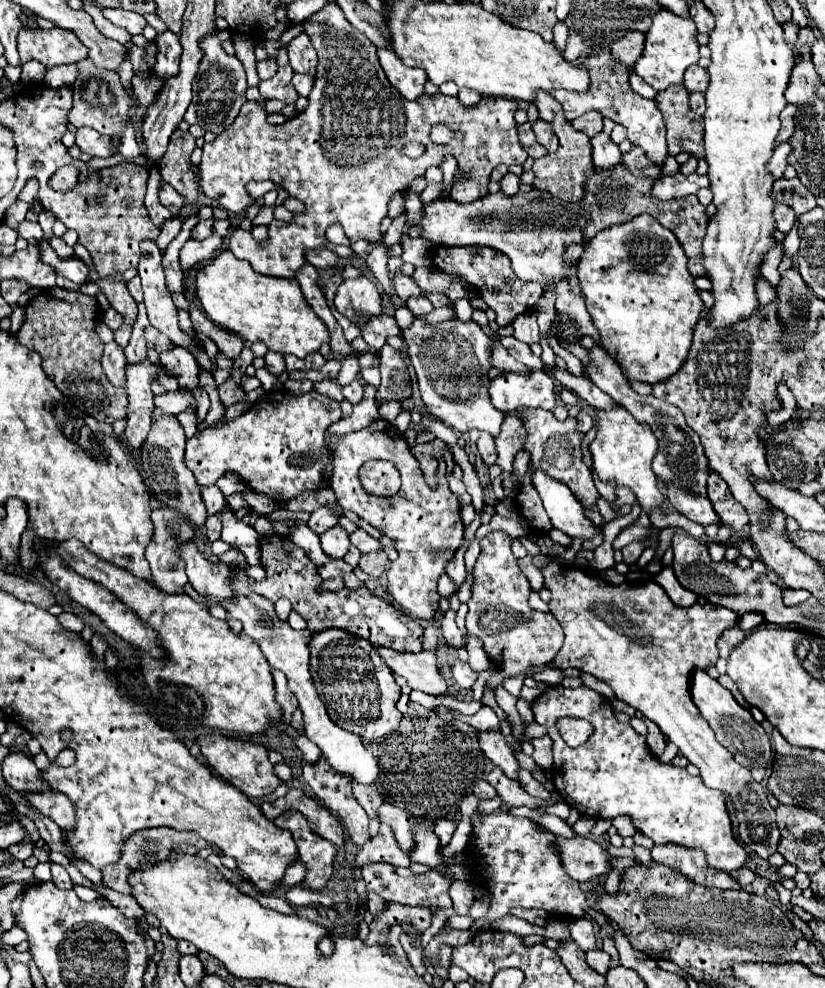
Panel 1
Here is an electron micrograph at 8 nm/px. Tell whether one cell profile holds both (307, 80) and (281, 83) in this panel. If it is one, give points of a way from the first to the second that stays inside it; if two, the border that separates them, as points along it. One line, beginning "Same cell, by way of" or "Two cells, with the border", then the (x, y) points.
Two cells, with the border (294, 73), (291, 83), (293, 84), (293, 87), (295, 87), (297, 93), (300, 96)

